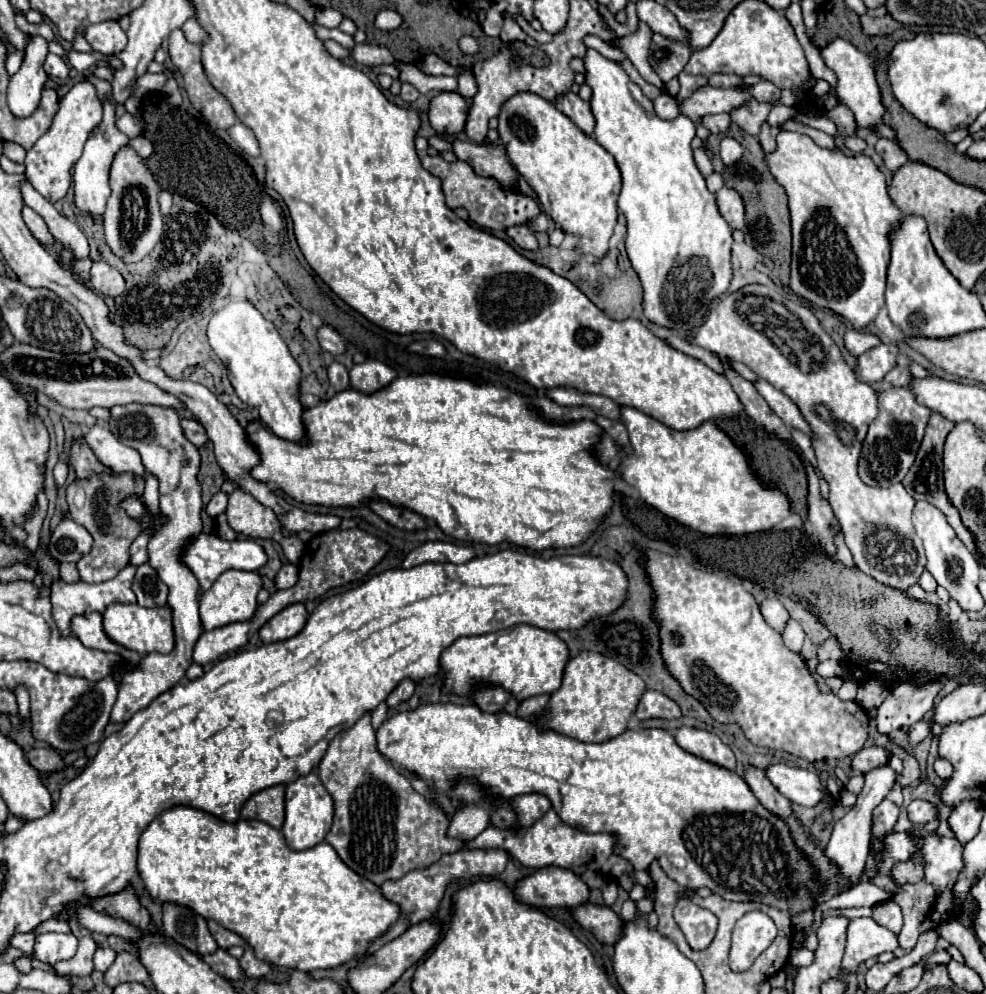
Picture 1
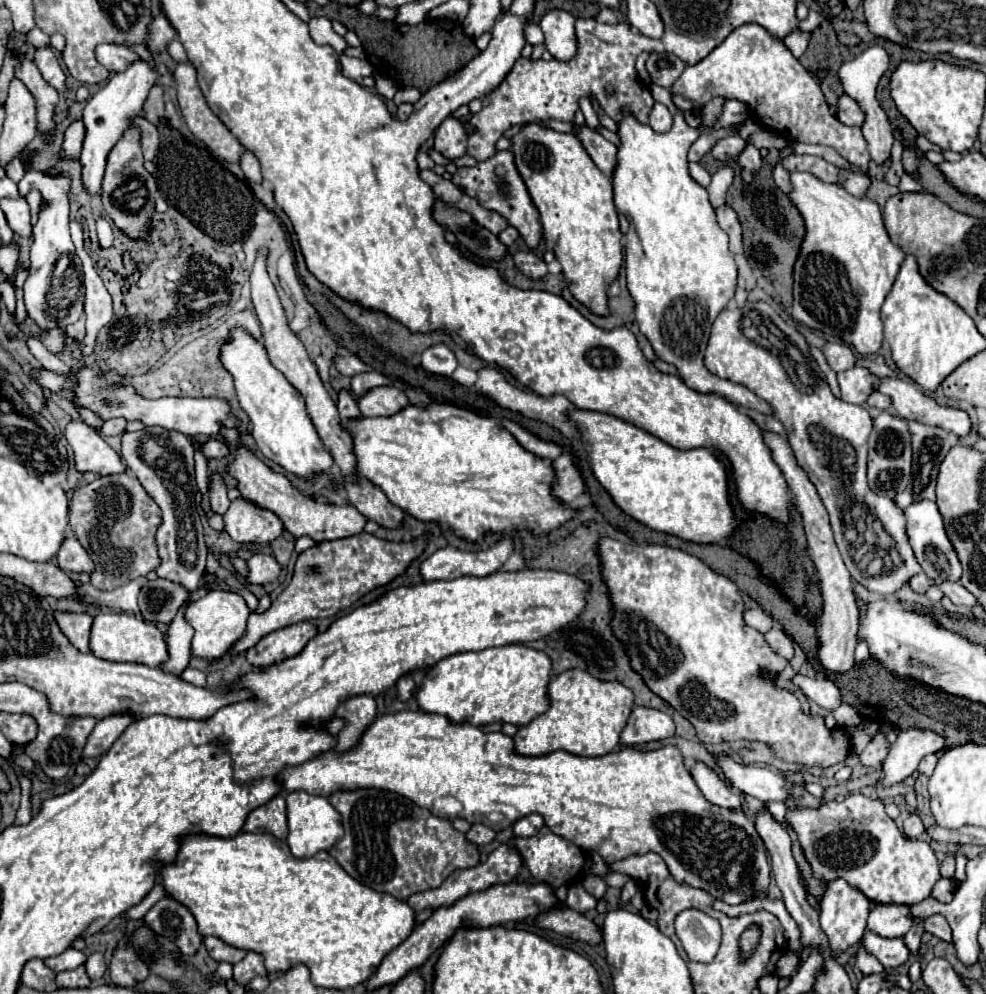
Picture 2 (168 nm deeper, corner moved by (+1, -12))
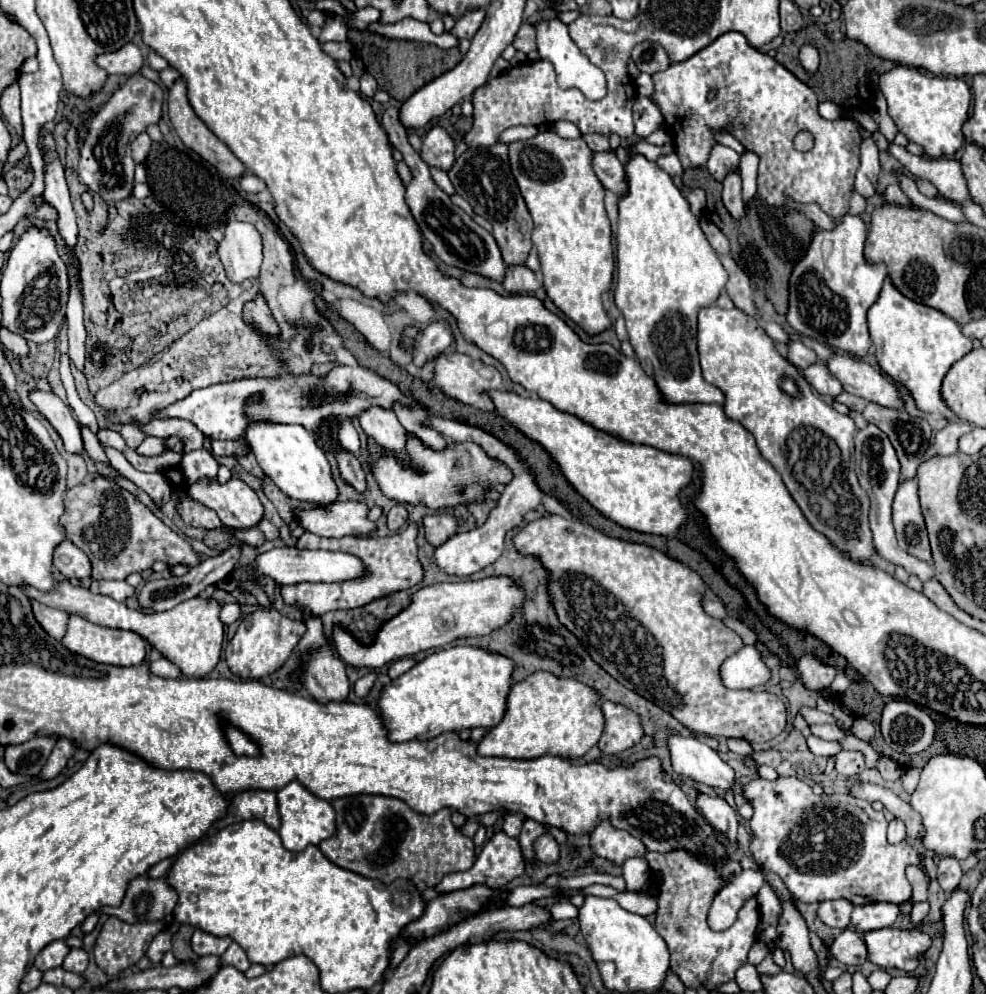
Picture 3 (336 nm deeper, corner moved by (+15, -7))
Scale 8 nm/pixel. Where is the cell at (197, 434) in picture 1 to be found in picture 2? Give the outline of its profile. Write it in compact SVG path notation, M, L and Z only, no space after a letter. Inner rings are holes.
M215 436L207 438L205 442L201 442L201 444L199 444L199 450L203 452L203 456L205 456L207 460L211 460L211 458L225 458L225 456L229 454L227 446L225 446L219 438L215 438Z

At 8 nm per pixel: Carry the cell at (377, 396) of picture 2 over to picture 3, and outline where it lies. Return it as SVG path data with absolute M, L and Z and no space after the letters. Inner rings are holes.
M373 407L373 409L365 411L359 417L359 423L361 423L365 435L371 437L383 451L387 451L395 459L399 459L403 463L403 467L415 469L411 459L409 459L409 455L407 455L407 451L405 451L407 431L399 423L399 419L395 417L393 411L381 409L381 407Z

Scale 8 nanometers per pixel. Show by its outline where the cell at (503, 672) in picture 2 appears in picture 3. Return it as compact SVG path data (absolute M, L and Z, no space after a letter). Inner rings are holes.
M457 645L451 649L441 649L419 661L415 667L411 667L407 673L391 681L381 689L381 697L377 701L377 711L381 715L381 721L387 729L387 739L393 743L401 741L429 741L441 733L461 729L493 729L505 715L507 707L507 693L511 689L511 673L513 673L513 661L503 655L493 655L479 647L469 645Z

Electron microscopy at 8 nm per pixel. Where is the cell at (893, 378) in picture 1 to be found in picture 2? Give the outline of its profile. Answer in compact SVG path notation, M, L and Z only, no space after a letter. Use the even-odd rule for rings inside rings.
M873 392L869 398L867 398L867 404L869 406L875 406L879 410L891 410L891 400L887 400L887 396L883 396L881 392Z

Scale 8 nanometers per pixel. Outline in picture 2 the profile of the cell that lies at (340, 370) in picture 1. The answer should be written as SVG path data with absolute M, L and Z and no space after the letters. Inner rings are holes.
M341 390L339 398L337 398L337 410L341 420L351 420L351 418L359 418L361 412L357 408L357 402L353 398L353 394L349 390Z

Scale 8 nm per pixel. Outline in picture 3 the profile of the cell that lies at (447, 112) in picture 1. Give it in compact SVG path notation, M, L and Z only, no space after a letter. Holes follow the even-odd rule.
M433 127L423 139L421 159L429 167L449 171L455 163L455 141L451 139L451 135L445 129Z

